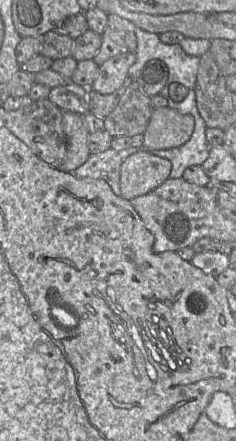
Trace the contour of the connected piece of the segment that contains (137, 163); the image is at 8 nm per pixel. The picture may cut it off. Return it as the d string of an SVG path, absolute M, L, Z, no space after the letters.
M149 152L127 157L120 168L120 196L132 200L145 195L170 178L171 163Z

